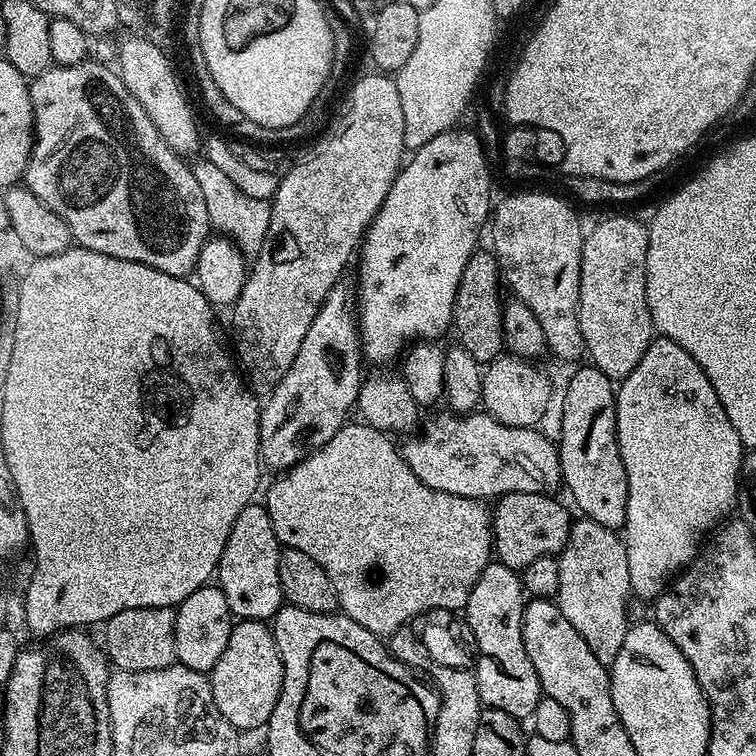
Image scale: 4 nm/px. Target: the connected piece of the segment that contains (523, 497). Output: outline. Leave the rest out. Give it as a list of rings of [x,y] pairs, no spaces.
[[[508,492],[495,501],[491,509],[492,546],[499,563],[522,570],[530,566],[530,562],[556,556],[564,549],[574,520],[558,501],[552,499],[556,498],[543,492]]]

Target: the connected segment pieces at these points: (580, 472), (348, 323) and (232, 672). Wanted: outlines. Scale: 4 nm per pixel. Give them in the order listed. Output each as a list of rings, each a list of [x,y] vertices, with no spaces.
[[[594,366],[588,368],[580,368],[568,380],[568,389],[564,392],[564,405],[560,408],[560,440],[558,439],[558,447],[560,449],[560,475],[562,477],[563,487],[568,487],[568,492],[572,495],[572,500],[581,508],[583,515],[587,519],[598,522],[598,526],[606,526],[613,530],[623,529],[626,522],[626,502],[628,501],[628,479],[626,478],[626,466],[622,462],[622,454],[620,447],[616,441],[616,394],[614,391],[614,382],[606,374],[602,374],[602,370],[598,370]]]
[[[344,278],[332,287],[330,294],[326,294],[326,302],[322,302],[318,314],[314,314],[314,322],[310,322],[310,330],[306,330],[306,338],[302,338],[302,346],[298,346],[298,354],[294,354],[294,362],[290,362],[290,370],[286,370],[282,382],[278,382],[278,386],[274,391],[269,392],[266,399],[263,401],[260,409],[260,459],[267,467],[269,464],[272,468],[280,468],[279,470],[293,468],[295,464],[299,464],[300,461],[308,457],[310,453],[317,452],[322,446],[326,446],[326,442],[330,442],[330,438],[334,438],[334,434],[338,434],[338,430],[344,427],[346,421],[349,419],[348,411],[351,413],[353,409],[355,409],[362,379],[362,373],[360,373],[362,353],[360,351],[358,313],[356,311],[357,295],[357,289],[353,287],[353,285],[351,288],[351,286],[347,284],[347,279]]]
[[[262,620],[233,623],[230,642],[226,642],[222,658],[218,658],[210,673],[214,702],[222,718],[226,718],[226,722],[241,733],[251,728],[263,729],[270,714],[274,714],[274,706],[278,706],[283,677],[282,658],[278,654],[271,627]]]

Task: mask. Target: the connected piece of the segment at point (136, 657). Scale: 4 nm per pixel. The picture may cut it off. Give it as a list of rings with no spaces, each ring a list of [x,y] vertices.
[[[135,608],[122,610],[122,614],[114,614],[114,618],[104,621],[102,625],[102,647],[109,665],[122,672],[141,672],[162,670],[177,663],[174,650],[175,621],[176,613],[170,608]]]

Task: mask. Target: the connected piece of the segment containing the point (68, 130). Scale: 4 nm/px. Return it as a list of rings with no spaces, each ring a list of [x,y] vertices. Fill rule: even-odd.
[[[89,58],[82,64],[74,66],[53,66],[47,68],[41,76],[35,77],[29,83],[28,93],[32,103],[32,119],[34,121],[34,143],[32,156],[28,160],[28,169],[24,171],[23,183],[33,192],[54,214],[58,214],[70,226],[73,241],[81,248],[89,248],[95,252],[101,252],[114,258],[122,258],[130,262],[142,262],[146,266],[154,266],[154,270],[162,270],[171,276],[187,277],[195,269],[196,259],[202,250],[204,241],[209,239],[210,225],[206,214],[206,201],[202,198],[202,189],[198,187],[191,167],[186,163],[185,157],[179,156],[173,148],[166,146],[162,134],[150,122],[146,110],[126,90],[126,86],[120,81],[119,75],[112,72],[104,64],[95,64],[95,59]],[[44,152],[52,152],[44,160]]]

